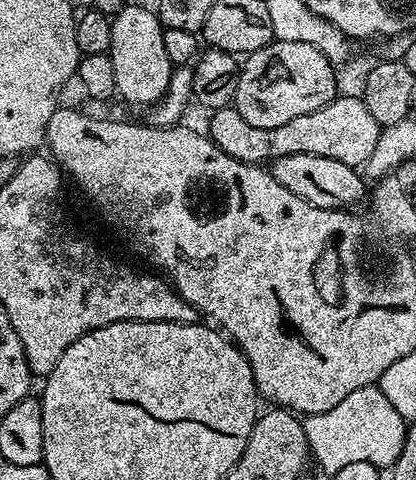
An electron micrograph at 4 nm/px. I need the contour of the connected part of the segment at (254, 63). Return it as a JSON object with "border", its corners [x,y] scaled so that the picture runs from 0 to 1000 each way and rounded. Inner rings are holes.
{"border":[[[659,83],[591,113],[570,165],[560,225],[608,265],[675,265],[675,256],[695,256],[714,240],[743,240],[743,231],[762,231],[805,208],[805,154],[808,140],[762,98]]]}

